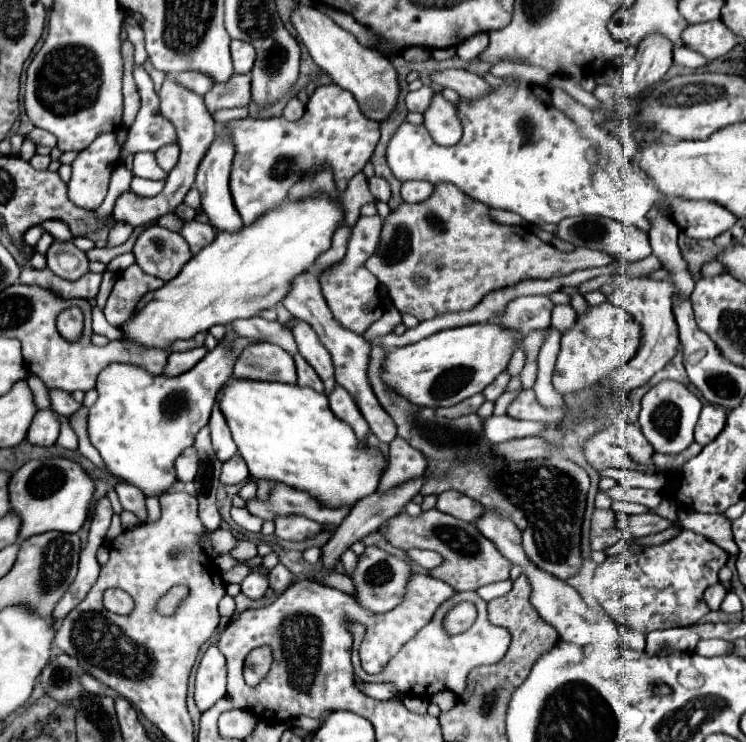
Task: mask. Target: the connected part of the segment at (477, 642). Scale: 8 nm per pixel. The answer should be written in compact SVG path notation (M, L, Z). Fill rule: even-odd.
M458 592L456 596L452 596L450 600L446 600L436 616L433 616L430 624L424 626L420 630L420 634L416 634L412 640L408 640L402 650L390 660L390 664L376 676L370 676L362 670L360 666L360 658L358 658L358 646L362 642L364 636L364 626L358 623L350 623L348 630L352 633L352 666L354 666L354 674L362 680L362 682L390 682L396 684L400 692L408 694L412 692L414 696L434 696L436 692L442 690L450 690L454 694L462 694L466 688L466 676L472 668L476 666L484 666L484 664L494 664L498 662L504 654L506 648L510 646L511 635L505 628L491 625L488 620L487 602L484 602L476 592ZM460 602L472 602L478 610L478 616L474 620L474 624L456 636L450 636L444 630L444 616Z

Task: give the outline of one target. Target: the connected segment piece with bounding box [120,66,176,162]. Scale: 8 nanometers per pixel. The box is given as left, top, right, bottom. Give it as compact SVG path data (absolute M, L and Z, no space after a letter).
M134 66L134 80L142 98L142 108L134 124L128 128L128 140L120 150L122 162L126 160L126 154L134 156L138 152L156 152L162 144L176 142L174 126L162 116L152 78L142 66Z

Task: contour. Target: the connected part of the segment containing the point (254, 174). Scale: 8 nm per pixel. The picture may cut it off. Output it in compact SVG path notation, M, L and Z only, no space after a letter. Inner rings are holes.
M334 84L316 88L310 96L306 114L298 122L286 122L284 118L242 118L232 120L226 126L234 136L236 148L230 192L244 224L254 222L262 212L278 206L288 196L294 180L318 164L330 164L334 168L336 186L344 192L348 180L362 172L380 138L378 124L362 114L350 92Z

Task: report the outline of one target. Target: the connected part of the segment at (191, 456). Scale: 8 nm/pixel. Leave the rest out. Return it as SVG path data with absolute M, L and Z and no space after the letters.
M194 446L186 448L176 460L176 476L178 476L178 480L182 480L182 482L194 480L196 472L198 472L198 462L200 462L200 458L198 458L196 448Z

